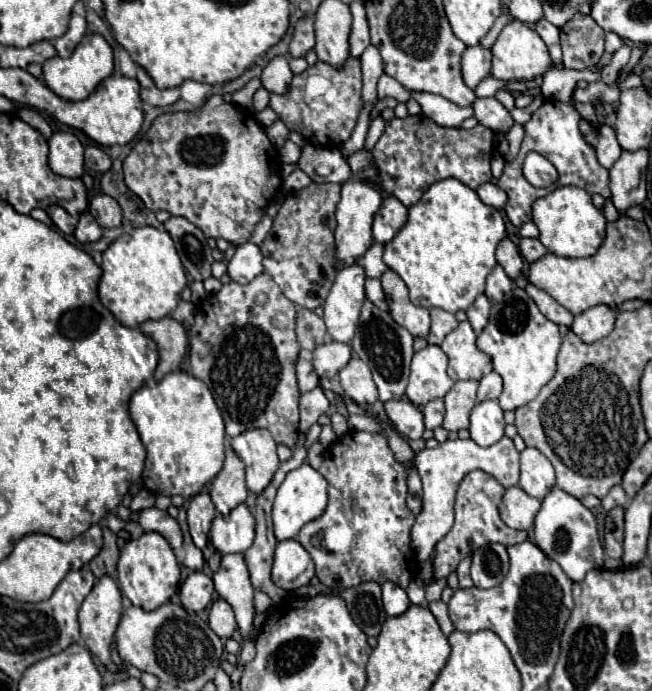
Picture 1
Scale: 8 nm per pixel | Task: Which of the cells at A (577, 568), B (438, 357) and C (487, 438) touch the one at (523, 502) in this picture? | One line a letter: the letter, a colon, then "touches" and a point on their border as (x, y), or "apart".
A: touches (535, 516)
B: apart
C: apart

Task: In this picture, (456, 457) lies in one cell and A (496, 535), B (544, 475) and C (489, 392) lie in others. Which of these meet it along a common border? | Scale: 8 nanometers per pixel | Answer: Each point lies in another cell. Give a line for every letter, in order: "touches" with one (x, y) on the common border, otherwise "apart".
A: touches (455, 496)
B: touches (519, 468)
C: apart

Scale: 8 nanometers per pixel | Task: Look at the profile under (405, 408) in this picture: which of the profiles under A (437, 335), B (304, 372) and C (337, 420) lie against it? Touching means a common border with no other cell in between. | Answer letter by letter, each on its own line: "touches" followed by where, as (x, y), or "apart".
A: apart
B: apart
C: apart

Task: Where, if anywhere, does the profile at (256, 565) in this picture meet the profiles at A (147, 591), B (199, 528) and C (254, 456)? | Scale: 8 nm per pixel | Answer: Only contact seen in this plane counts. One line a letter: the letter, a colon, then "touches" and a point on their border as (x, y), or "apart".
A: apart
B: apart
C: touches (271, 478)

